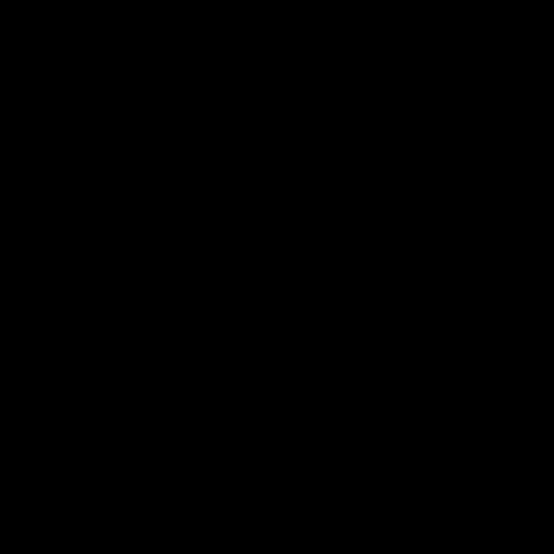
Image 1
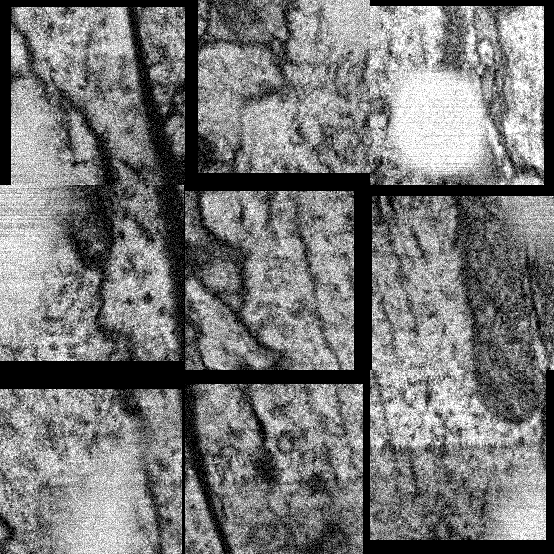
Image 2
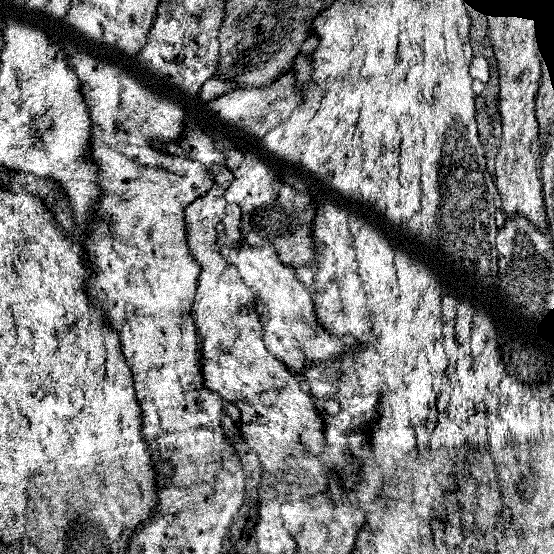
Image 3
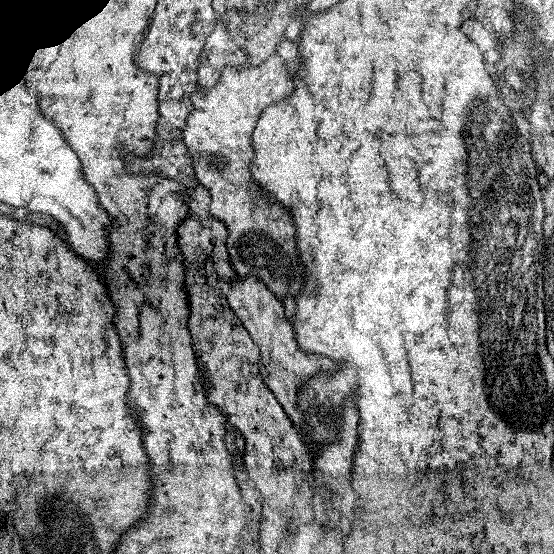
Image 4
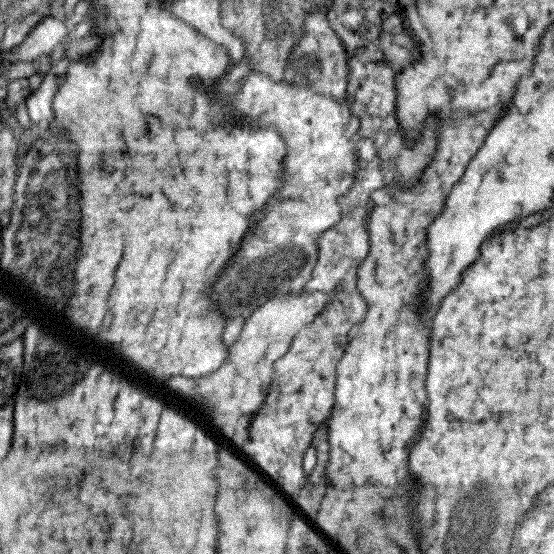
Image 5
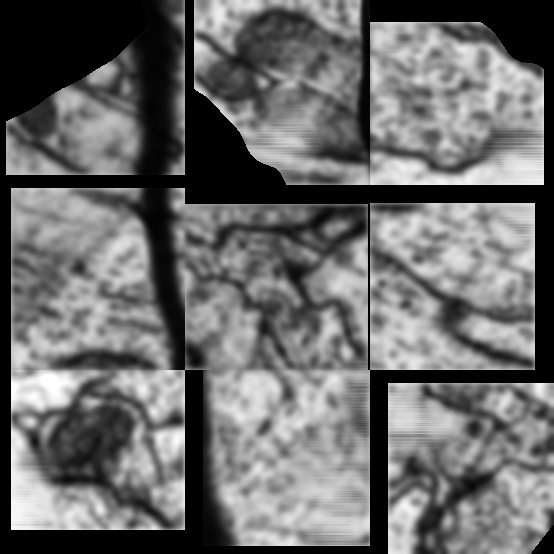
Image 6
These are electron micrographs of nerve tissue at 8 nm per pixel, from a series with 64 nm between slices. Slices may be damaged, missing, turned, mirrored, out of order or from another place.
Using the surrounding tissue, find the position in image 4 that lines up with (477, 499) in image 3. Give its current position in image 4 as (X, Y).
(466, 503)

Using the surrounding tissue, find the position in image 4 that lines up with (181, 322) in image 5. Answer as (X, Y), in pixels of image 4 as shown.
(343, 303)

